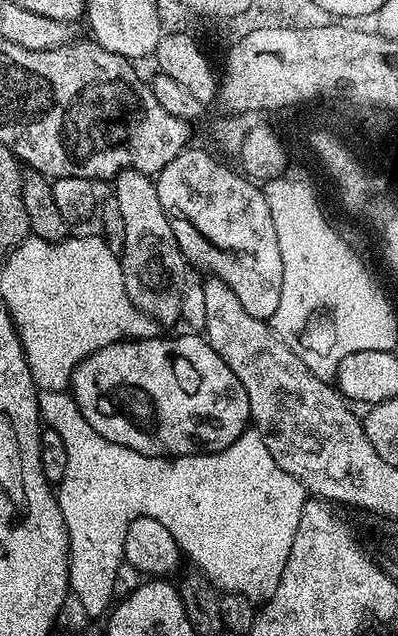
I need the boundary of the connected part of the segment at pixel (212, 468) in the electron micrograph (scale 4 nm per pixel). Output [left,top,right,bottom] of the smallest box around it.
[37,389,307,617]

